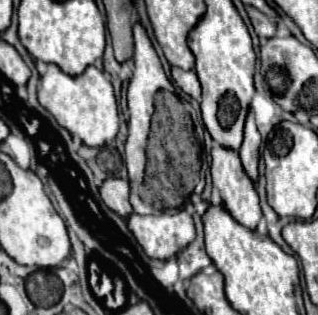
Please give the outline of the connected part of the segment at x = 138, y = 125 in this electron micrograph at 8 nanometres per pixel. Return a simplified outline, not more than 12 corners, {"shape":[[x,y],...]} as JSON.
{"shape":[[140,22],[128,82],[126,168],[144,180],[154,94],[175,89]]}

